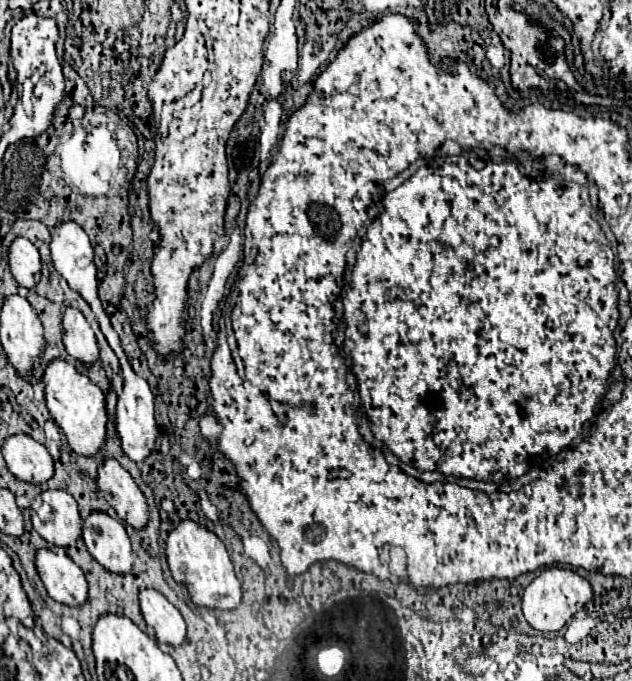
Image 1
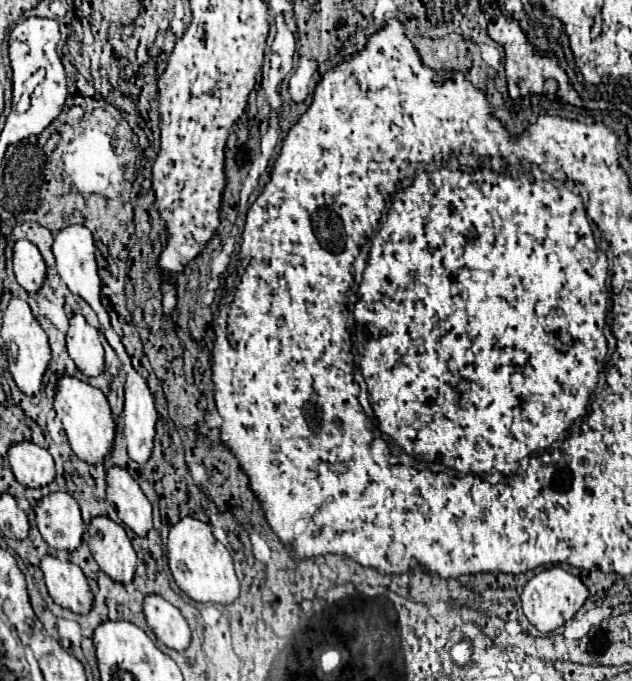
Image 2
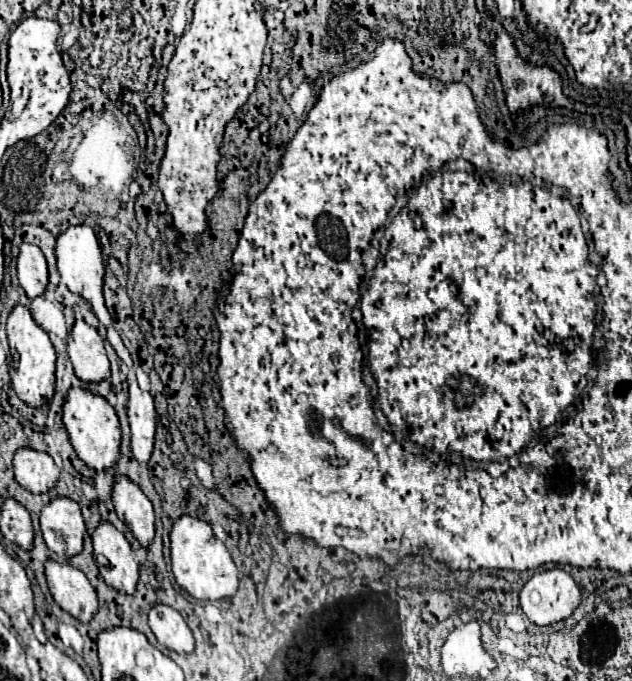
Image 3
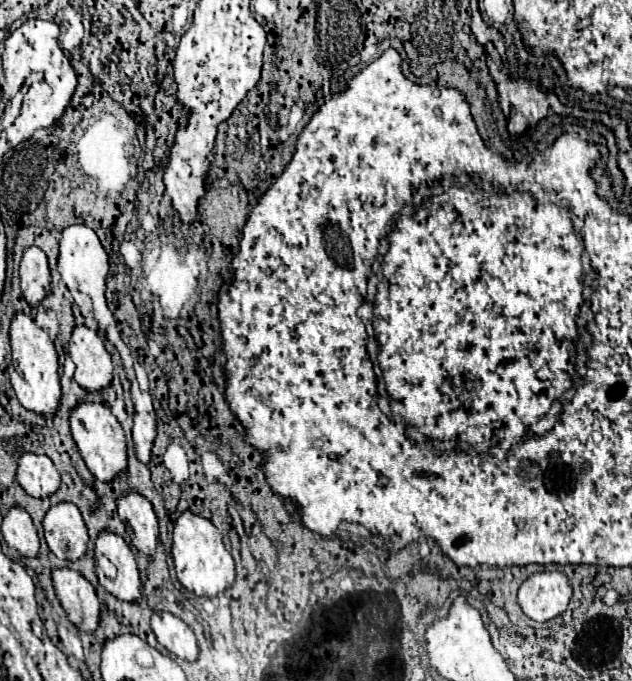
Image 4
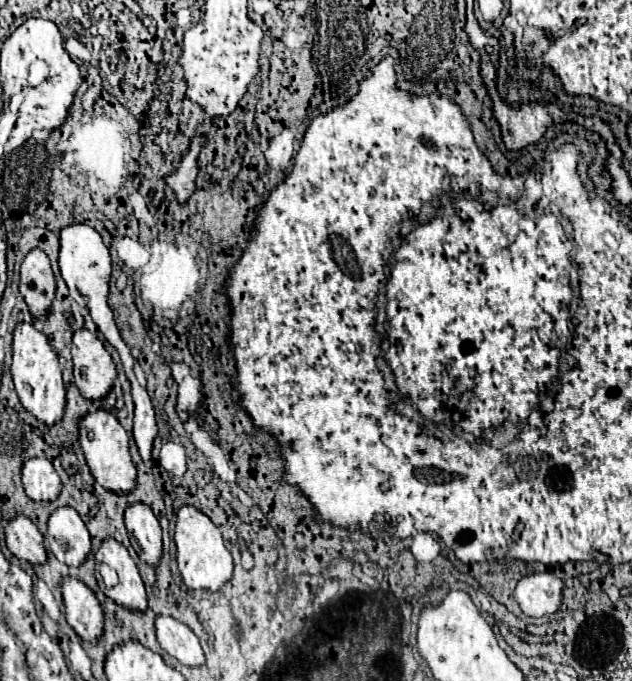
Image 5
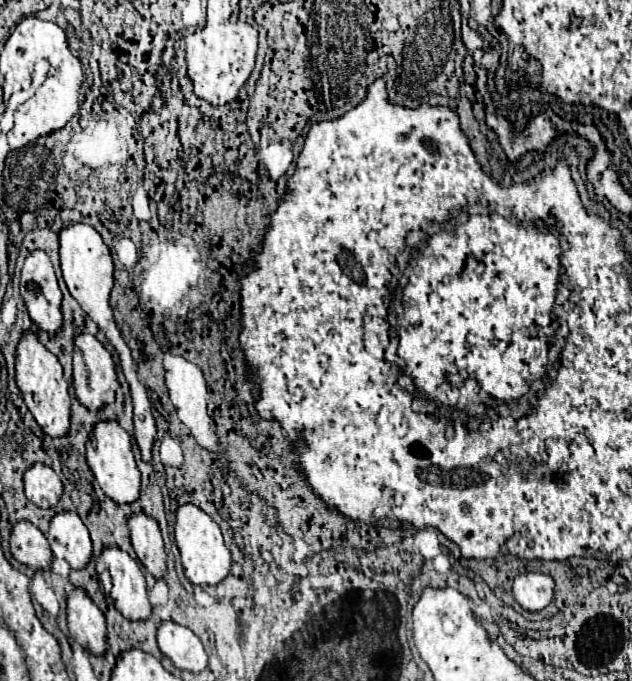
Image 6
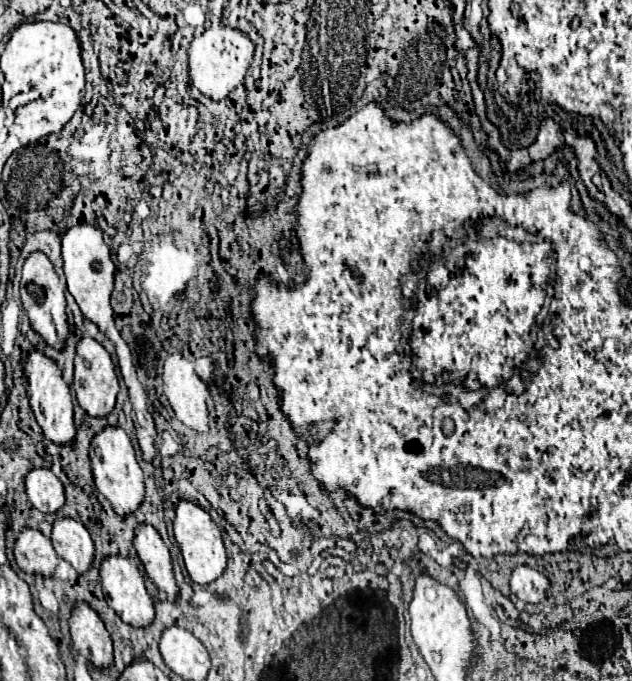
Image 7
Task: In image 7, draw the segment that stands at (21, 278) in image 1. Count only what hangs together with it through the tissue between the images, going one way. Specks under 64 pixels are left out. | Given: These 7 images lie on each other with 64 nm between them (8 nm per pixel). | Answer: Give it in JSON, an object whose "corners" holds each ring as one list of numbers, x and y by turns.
{"corners":[[30,254,22,268,22,282,20,282,20,298,26,310,26,316,30,320,30,326,34,328,40,338,56,348,64,350,68,340,68,322,66,322,66,302,64,302,64,290,58,284,58,276,54,272,52,262,46,258,46,254]]}

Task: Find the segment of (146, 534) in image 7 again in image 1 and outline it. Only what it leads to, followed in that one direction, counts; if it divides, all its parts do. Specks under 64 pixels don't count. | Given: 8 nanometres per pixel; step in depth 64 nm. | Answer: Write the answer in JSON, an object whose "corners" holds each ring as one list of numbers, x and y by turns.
{"corners":[[104,460,98,474,98,486,106,502,116,510,120,520,124,520,128,526,136,530,148,524,150,512,146,498,134,482,134,478,130,476,130,472,124,470,118,464,118,460]]}

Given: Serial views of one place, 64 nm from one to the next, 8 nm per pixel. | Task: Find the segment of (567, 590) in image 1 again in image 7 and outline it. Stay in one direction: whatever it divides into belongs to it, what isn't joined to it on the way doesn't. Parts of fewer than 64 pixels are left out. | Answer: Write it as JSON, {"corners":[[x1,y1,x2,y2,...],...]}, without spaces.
{"corners":[[516,566,512,572,510,590,524,602,538,604,546,596,548,586,548,578,530,566]]}

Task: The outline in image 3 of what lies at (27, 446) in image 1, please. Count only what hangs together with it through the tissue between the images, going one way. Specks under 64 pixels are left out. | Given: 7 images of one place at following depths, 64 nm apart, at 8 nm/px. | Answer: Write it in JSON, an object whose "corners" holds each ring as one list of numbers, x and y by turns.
{"corners":[[18,450,14,456,16,482,32,494,44,494,60,480,60,470,54,460,36,450]]}

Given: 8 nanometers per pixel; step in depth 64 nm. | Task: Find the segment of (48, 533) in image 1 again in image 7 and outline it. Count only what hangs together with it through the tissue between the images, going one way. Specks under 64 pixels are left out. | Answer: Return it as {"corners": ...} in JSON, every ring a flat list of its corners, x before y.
{"corners":[[62,518,54,522,52,544,56,554,62,560,70,562,78,574,90,570,94,560,94,542,82,522,72,518]]}

